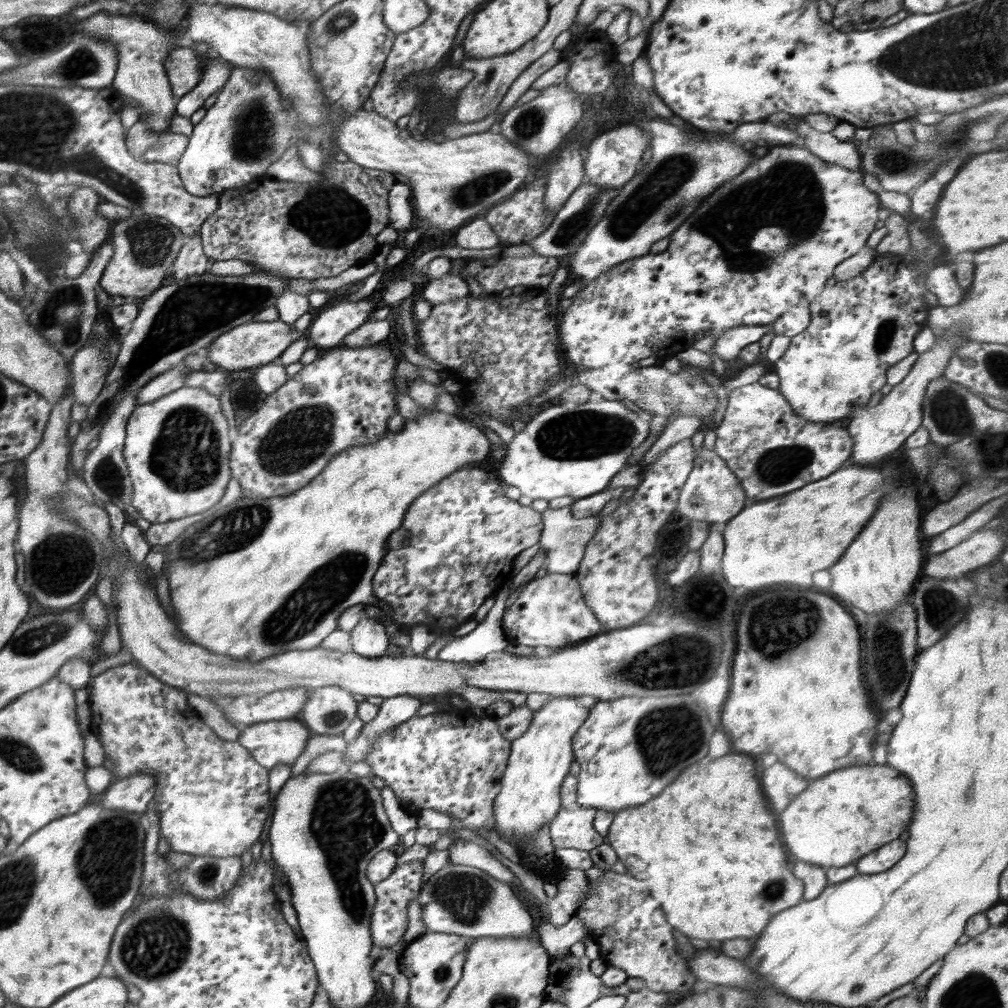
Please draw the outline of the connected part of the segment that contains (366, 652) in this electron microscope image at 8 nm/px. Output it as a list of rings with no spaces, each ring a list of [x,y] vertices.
[[[371,612],[364,614],[350,633],[352,650],[356,654],[364,657],[388,654],[389,642],[385,626]]]

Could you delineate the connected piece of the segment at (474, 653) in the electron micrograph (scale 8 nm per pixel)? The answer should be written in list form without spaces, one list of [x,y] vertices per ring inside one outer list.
[[[511,580],[496,593],[496,601],[486,618],[468,634],[450,640],[436,658],[452,664],[477,664],[504,651],[509,643],[502,630],[502,617],[510,588]]]

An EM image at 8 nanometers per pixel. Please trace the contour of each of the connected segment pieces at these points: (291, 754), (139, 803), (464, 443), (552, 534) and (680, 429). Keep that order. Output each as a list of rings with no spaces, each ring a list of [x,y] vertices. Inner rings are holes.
[[[295,718],[244,726],[237,739],[269,771],[282,764],[294,764],[306,748],[307,740],[310,740],[310,729]]]
[[[138,774],[111,784],[100,804],[104,808],[140,813],[146,811],[156,791],[156,780],[150,774]]]
[[[432,410],[428,414],[424,414],[424,416],[418,416],[417,420],[406,421],[398,434],[389,431],[386,437],[378,440],[378,443],[346,448],[346,451],[335,455],[334,460],[330,460],[330,463],[326,464],[326,468],[316,478],[313,478],[307,486],[300,488],[294,494],[286,497],[270,498],[240,497],[234,502],[228,503],[226,506],[206,515],[204,522],[200,520],[188,526],[186,531],[178,536],[178,539],[166,545],[166,550],[164,550],[163,554],[165,561],[164,573],[168,576],[174,620],[178,620],[177,627],[180,632],[194,644],[206,648],[208,652],[230,656],[230,658],[234,658],[238,662],[258,663],[272,656],[278,656],[283,652],[296,649],[292,648],[292,642],[296,642],[300,636],[304,636],[310,630],[312,630],[312,638],[314,638],[314,632],[318,632],[318,644],[314,644],[314,646],[320,646],[322,640],[337,629],[336,622],[338,622],[338,618],[340,618],[340,614],[343,611],[354,605],[370,603],[373,600],[372,580],[385,554],[390,550],[388,544],[386,544],[388,536],[394,530],[400,528],[402,516],[404,516],[404,512],[410,507],[410,504],[422,492],[434,487],[434,484],[437,484],[439,480],[444,479],[450,473],[454,473],[456,469],[460,469],[471,462],[483,461],[491,453],[493,438],[492,435],[485,435],[476,426],[459,419],[458,416]]]
[[[570,506],[552,510],[548,507],[543,513],[543,529],[539,538],[541,550],[546,551],[547,572],[550,574],[574,574],[579,568],[588,541],[594,537],[596,529],[600,527],[601,516],[586,516],[586,518],[574,518],[570,512]]]
[[[678,415],[670,424],[666,425],[662,434],[650,448],[643,460],[653,464],[668,448],[675,446],[676,442],[684,438],[691,438],[701,429],[703,420],[694,415]]]

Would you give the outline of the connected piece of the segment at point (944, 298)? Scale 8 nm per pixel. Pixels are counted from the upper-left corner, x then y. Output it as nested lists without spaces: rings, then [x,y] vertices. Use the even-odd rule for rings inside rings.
[[[941,261],[928,272],[924,285],[936,296],[938,304],[943,307],[954,307],[964,297],[964,289],[956,281],[952,264],[946,264],[946,262]]]

